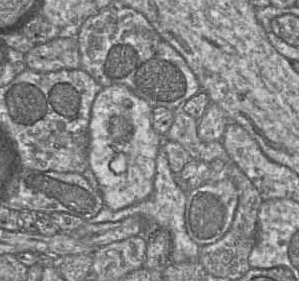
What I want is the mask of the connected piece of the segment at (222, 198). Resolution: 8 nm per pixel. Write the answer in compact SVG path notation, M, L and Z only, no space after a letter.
M229 178L217 183L206 182L187 193L185 223L189 237L199 246L221 239L229 230L238 205L238 193L233 182Z

